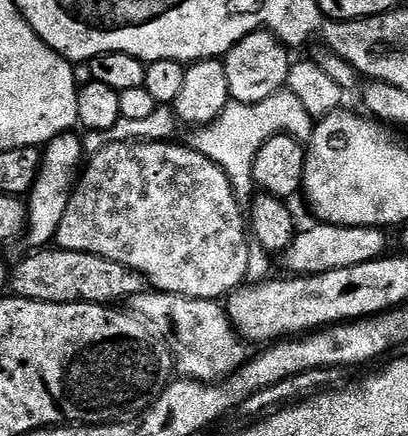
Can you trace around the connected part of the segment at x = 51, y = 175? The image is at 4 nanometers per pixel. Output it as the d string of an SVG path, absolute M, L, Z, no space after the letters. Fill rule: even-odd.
M75 133L58 135L42 148L42 153L43 164L29 193L29 230L25 235L26 241L31 242L35 249L46 248L54 240L85 163L83 140Z

